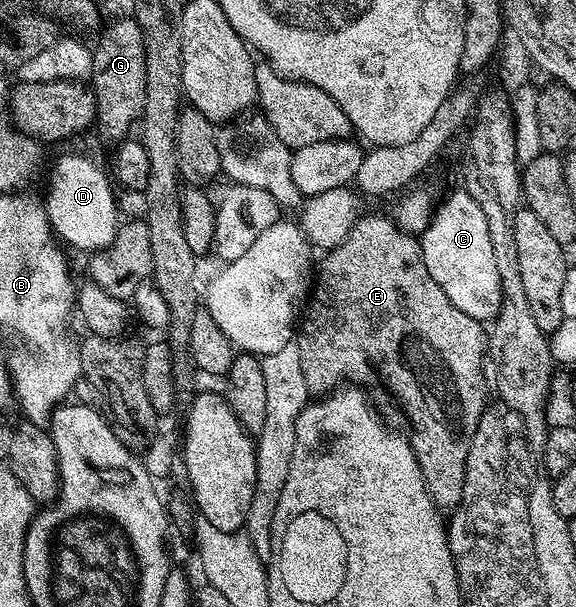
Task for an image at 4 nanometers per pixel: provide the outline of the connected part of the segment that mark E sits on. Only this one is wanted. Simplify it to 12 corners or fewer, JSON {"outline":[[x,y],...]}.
{"outline":[[363,214],[296,331],[311,396],[398,402],[439,509],[488,409],[487,328]]}

